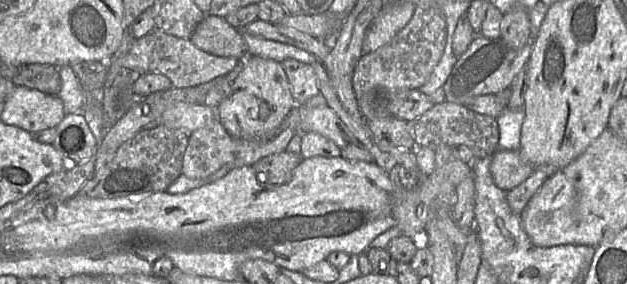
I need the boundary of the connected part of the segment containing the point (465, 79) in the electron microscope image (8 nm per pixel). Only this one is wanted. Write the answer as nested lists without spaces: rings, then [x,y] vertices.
[[[476,36],[468,49],[457,59],[445,84],[433,96],[436,102],[448,101],[463,105],[469,98],[498,94],[512,84],[515,76],[522,70],[531,54],[535,38],[522,49],[516,50],[508,46],[504,40],[489,39]]]

